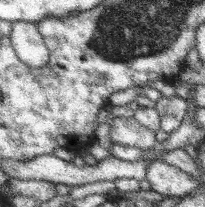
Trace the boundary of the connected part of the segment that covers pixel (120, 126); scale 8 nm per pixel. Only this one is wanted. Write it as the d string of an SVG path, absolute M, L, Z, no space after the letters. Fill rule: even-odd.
M109 118L112 125L110 139L112 143L124 145L126 147L140 148L148 150L157 144L155 132L146 129L133 118Z

